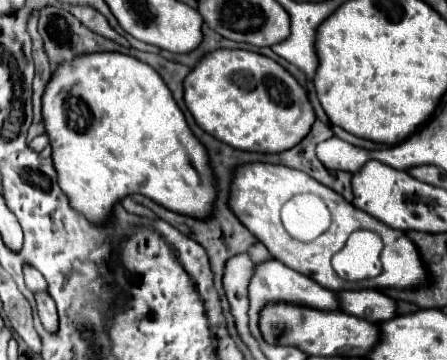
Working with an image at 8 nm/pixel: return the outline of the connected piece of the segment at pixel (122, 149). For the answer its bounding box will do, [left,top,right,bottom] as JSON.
[43,52,217,222]

